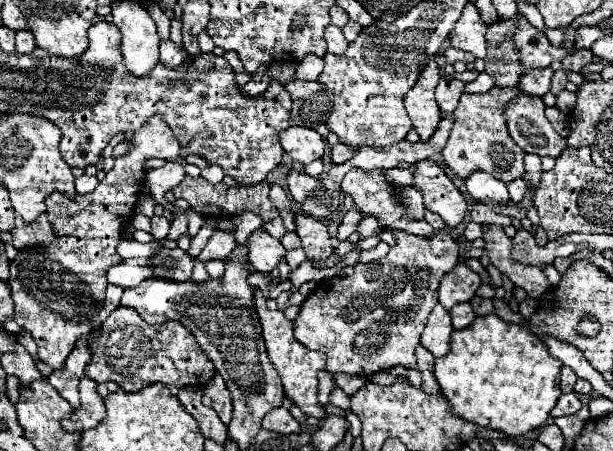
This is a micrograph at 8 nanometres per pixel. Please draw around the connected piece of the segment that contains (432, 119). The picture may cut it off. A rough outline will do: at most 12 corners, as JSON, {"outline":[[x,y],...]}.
{"outline":[[433,58],[405,96],[405,110],[421,140],[441,120],[433,96],[441,80]]}

